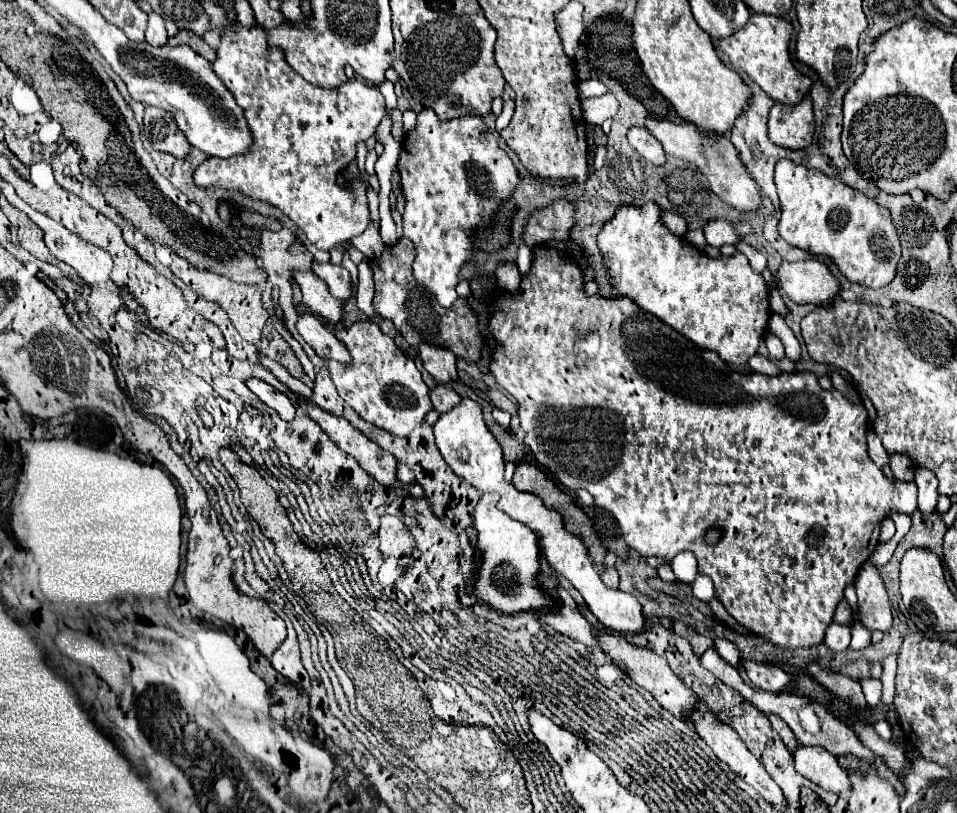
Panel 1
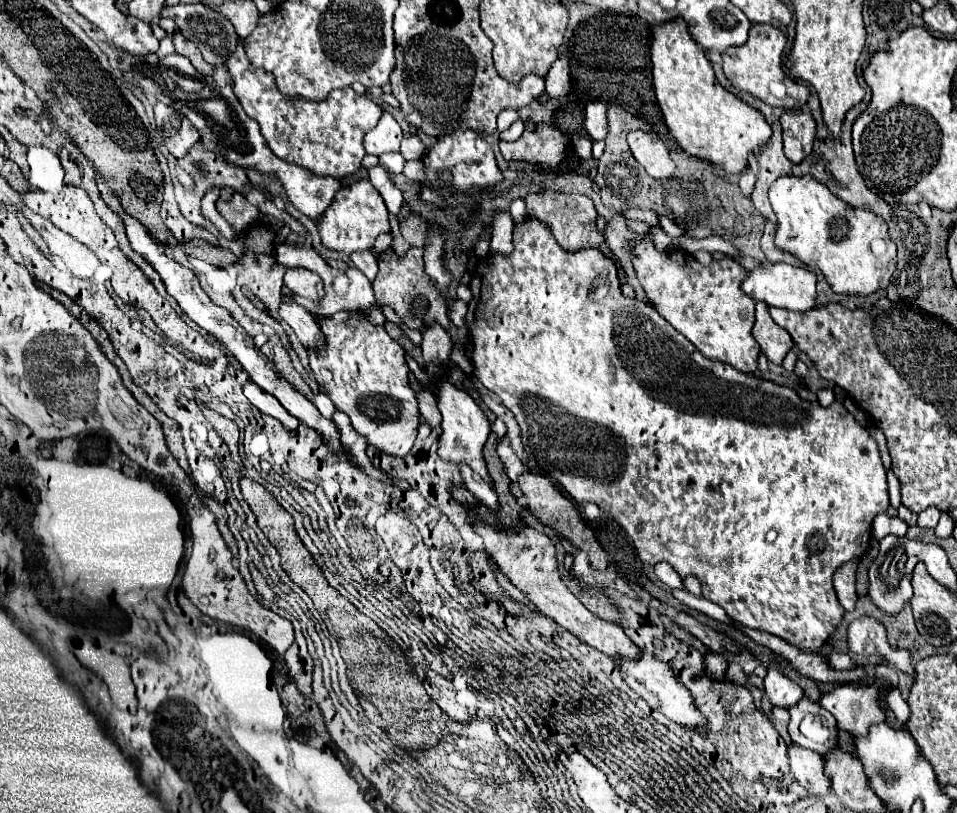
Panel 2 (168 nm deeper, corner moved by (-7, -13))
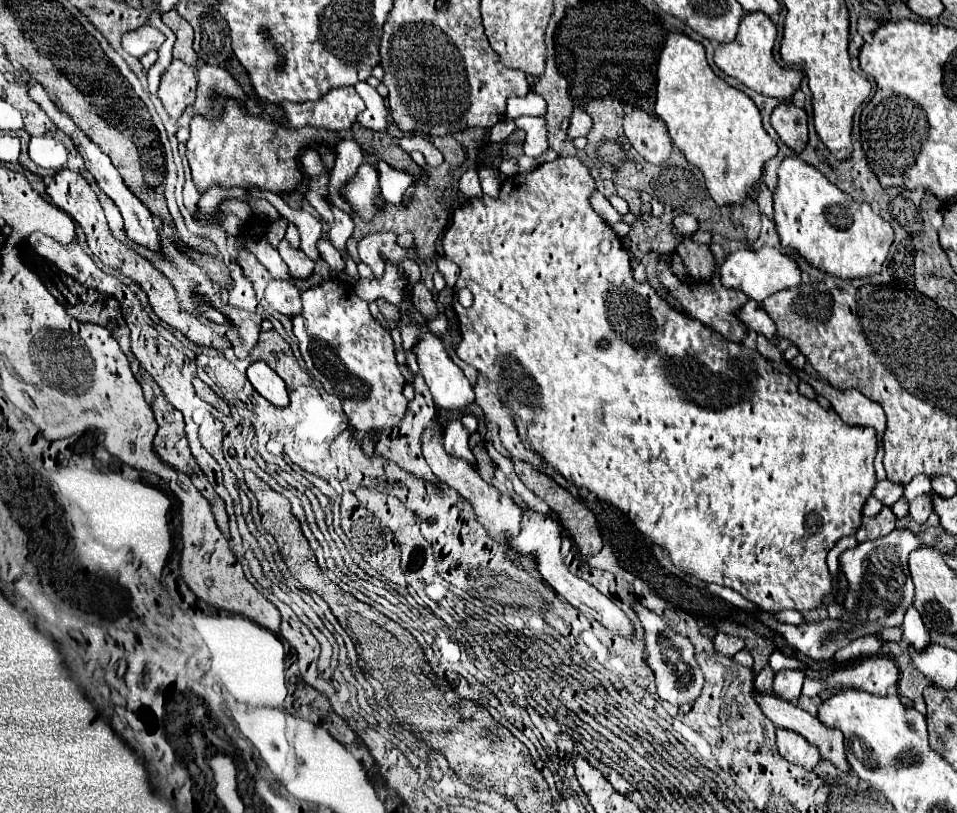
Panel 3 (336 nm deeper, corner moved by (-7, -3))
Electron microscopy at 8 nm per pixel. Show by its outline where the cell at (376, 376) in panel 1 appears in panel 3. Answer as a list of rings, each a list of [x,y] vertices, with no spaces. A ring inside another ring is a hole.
[[[339,279],[303,291],[301,299],[303,313],[291,321],[309,373],[327,393],[341,399],[343,411],[357,431],[397,427],[407,415],[409,401],[403,395],[405,377],[395,361],[391,333],[371,315],[369,305],[355,295],[353,285]]]

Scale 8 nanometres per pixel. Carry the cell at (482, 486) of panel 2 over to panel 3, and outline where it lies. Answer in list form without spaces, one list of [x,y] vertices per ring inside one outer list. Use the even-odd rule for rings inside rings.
[[[451,421],[449,427],[445,429],[443,439],[447,453],[451,453],[453,457],[463,457],[473,469],[477,469],[477,461],[469,449],[469,433],[461,421]]]

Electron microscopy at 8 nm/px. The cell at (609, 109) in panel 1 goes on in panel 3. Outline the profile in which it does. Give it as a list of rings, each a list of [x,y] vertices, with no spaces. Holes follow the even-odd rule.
[[[575,107],[571,115],[571,127],[569,127],[569,137],[587,137],[589,131],[593,129],[593,119],[583,107]]]

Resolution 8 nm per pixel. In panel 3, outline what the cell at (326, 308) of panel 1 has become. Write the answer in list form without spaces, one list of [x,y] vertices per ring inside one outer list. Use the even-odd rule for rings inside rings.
[[[285,239],[279,243],[277,251],[279,251],[281,259],[287,263],[287,267],[295,279],[309,279],[313,275],[315,263],[303,251],[293,249]]]

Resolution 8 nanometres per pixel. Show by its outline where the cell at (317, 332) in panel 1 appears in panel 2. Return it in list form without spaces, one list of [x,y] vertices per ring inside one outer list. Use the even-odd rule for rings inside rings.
[[[285,301],[279,307],[279,315],[295,331],[297,339],[305,347],[309,347],[309,345],[315,345],[315,347],[323,345],[323,333],[319,331],[317,321],[313,319],[313,315],[305,307],[297,305],[295,301]]]

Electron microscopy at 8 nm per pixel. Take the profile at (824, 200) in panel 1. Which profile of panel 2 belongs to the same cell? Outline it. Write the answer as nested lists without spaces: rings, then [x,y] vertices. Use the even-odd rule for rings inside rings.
[[[811,175],[779,177],[769,189],[769,201],[777,215],[775,245],[799,257],[807,267],[817,267],[835,293],[871,295],[889,285],[897,265],[897,247],[889,239],[883,217],[853,209]]]

